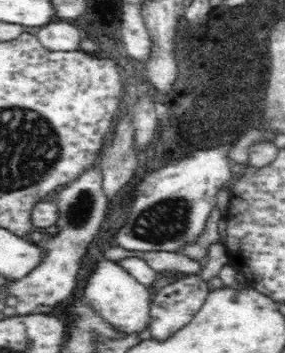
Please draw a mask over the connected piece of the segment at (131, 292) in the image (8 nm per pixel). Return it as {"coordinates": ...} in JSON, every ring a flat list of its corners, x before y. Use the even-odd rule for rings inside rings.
{"coordinates":[[101,259,85,286,85,301,98,319,105,320,121,337,141,333,151,318,152,290,137,282,116,262]]}

